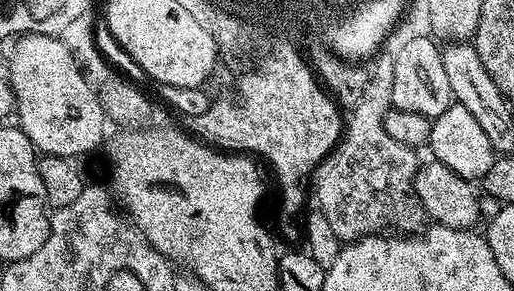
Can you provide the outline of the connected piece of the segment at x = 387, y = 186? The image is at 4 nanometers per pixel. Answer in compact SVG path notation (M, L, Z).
M386 62L371 74L368 92L349 107L350 118L348 114L342 128L342 137L314 169L312 175L314 198L318 201L315 202L317 209L321 210L324 216L328 216L332 232L336 232L336 236L344 244L367 238L370 234L414 232L424 222L422 204L414 187L414 177L420 167L420 159L414 155L417 154L415 147L399 144L397 140L392 140L392 136L388 136L388 132L384 132L384 116L392 109L391 100L392 72L390 63Z

